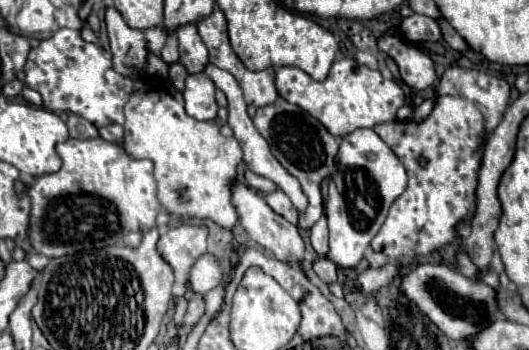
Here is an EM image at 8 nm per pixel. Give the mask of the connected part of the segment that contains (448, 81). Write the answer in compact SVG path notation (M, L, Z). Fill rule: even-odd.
M456 65L450 66L439 78L435 94L435 106L426 120L396 120L374 126L374 132L392 148L398 160L404 162L408 172L408 188L394 200L380 232L370 242L374 252L382 252L388 258L428 256L432 250L456 238L456 224L466 218L476 204L484 138L486 132L492 134L502 120L510 100L510 86L500 78ZM420 158L426 158L424 166L418 164Z

